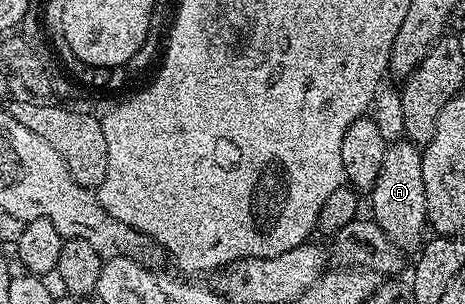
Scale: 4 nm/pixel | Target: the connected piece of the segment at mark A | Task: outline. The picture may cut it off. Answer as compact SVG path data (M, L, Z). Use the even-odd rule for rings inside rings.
M402 139L386 144L383 167L379 171L375 187L371 190L371 197L372 220L376 221L379 227L383 227L383 231L396 245L417 247L422 244L427 233L427 199L423 191L421 149L412 141Z

